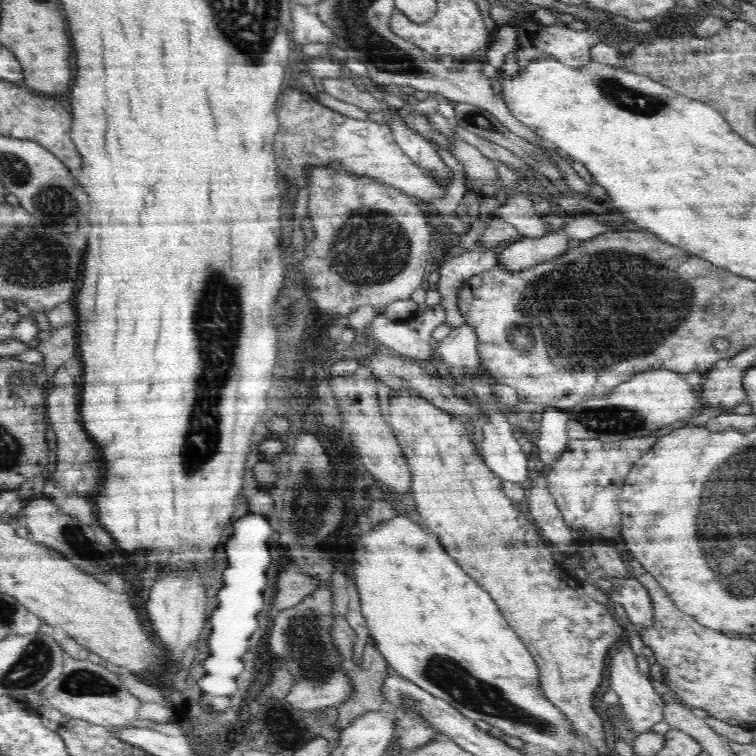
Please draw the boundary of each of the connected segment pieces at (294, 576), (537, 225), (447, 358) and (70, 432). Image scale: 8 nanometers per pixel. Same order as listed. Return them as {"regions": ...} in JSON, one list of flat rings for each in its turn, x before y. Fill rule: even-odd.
{"regions":[[[282,572,278,576,278,592,270,610,270,616,276,616,280,610,288,606,298,606,318,588,313,578,296,572]],[[510,191,508,194,508,199,501,207,497,209,494,213,497,218,502,218,504,222,512,224,515,226,517,231,528,238,540,238,548,234,545,229,544,223,542,223,542,218,534,210,534,201,530,200,527,195,527,191]],[[462,324,436,345,437,358,450,368,475,368,480,363,477,338,469,324]],[[68,370,56,371,56,374,50,381,52,382,52,391,47,394,47,411,50,426,56,435,56,470,50,479,55,482,55,486,67,493,74,493,78,496,87,497,92,494,92,486,96,486,96,446,92,446,92,442,88,442,88,434,84,434,84,428,80,426,80,406,76,406,76,394,80,394,80,386,76,384,76,378,70,376]]]}

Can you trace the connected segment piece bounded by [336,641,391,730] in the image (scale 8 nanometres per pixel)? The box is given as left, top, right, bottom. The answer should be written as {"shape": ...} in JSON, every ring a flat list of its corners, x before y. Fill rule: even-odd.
{"shape":[[370,641,364,647,362,658,361,669,353,671,356,692,351,700,340,705,340,716,336,720,336,727,340,730,362,714,382,710,384,705,381,688,384,679,391,673,388,661]]}

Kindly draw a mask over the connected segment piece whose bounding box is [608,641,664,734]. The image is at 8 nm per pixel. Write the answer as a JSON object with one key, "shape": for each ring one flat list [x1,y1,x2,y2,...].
{"shape":[[626,641,611,655,610,685,608,689,614,690,620,700,620,710,626,717,626,725,632,727,636,734,650,731,654,724,664,721,663,701,654,691,652,682,638,669,636,654]]}

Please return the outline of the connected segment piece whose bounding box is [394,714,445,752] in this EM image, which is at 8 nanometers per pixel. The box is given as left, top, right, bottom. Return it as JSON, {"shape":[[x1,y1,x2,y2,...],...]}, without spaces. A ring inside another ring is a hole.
{"shape":[[406,714,404,718,398,720,398,730,395,730,394,726,394,731,396,738,400,738,404,752,432,741,445,740,444,734,440,733,424,715,418,718,414,714]]}

